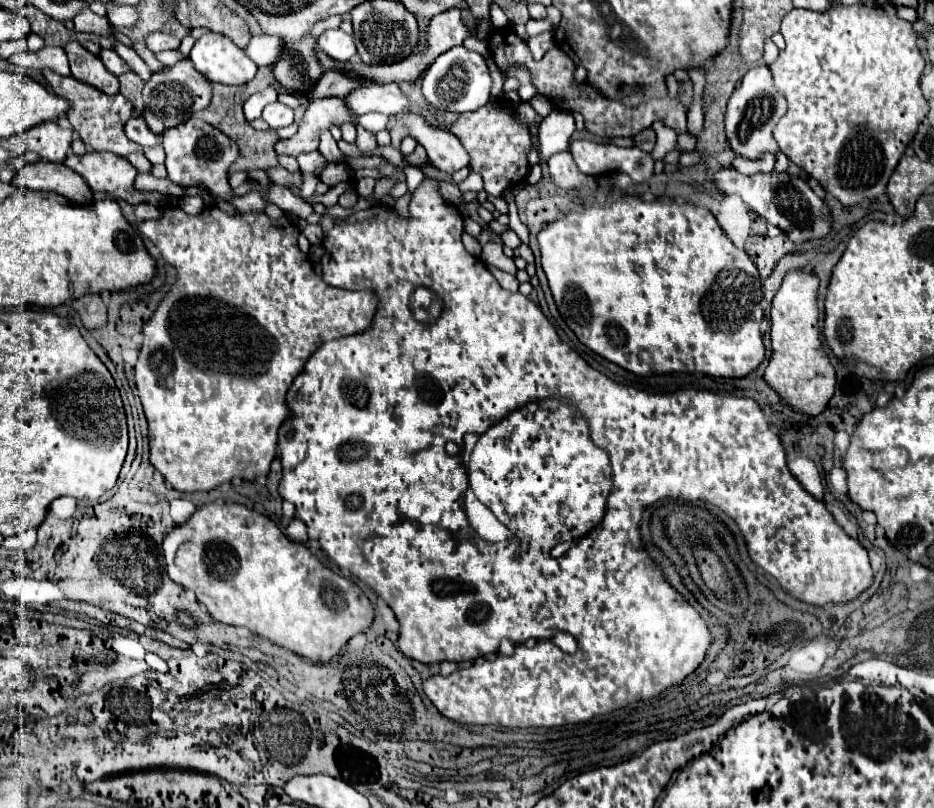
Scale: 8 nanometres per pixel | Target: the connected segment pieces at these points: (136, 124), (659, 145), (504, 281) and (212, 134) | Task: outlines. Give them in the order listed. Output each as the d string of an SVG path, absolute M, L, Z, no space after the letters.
M135 115L135 117L131 117L131 119L127 121L125 133L127 133L127 137L129 137L131 141L135 141L135 143L139 143L139 145L143 145L143 147L145 147L145 145L157 145L155 133L151 133L151 131L147 129L145 121L143 121L139 115Z
M661 121L653 123L656 134L655 149L651 152L654 161L663 159L667 153L676 149L677 134L670 128L666 128Z
M487 265L487 269L493 273L493 277L501 283L501 287L503 287L503 289L507 289L507 291L517 291L519 281L517 281L517 277L515 277L515 275L509 275L509 273L505 273L505 271L501 271L501 269L497 269L497 267L493 267L493 265Z
M193 117L175 129L167 129L167 133L163 133L163 149L167 153L167 159L165 159L165 167L169 173L167 177L173 183L181 187L205 183L209 191L219 195L221 199L229 199L233 195L227 183L227 173L233 161L237 159L237 145L231 137L221 133L207 121Z

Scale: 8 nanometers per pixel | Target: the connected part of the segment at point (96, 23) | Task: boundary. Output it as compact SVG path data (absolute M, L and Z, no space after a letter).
M83 7L75 17L73 17L75 29L77 31L93 31L93 33L101 33L109 29L107 17L97 17L89 7Z

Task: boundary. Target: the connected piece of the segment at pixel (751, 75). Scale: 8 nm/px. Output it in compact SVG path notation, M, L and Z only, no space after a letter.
M767 65L753 67L741 81L741 87L733 91L729 105L727 105L727 115L725 115L725 131L727 139L731 141L731 147L735 149L737 155L757 159L763 151L777 153L777 143L771 135L775 121L785 113L785 101L775 93L771 71Z

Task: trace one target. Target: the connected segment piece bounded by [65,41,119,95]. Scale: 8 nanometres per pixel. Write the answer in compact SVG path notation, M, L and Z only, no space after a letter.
M69 41L65 45L65 53L69 57L69 67L71 75L87 85L97 87L99 91L107 95L117 95L119 93L119 79L105 69L101 59L87 49L83 49L77 41Z

